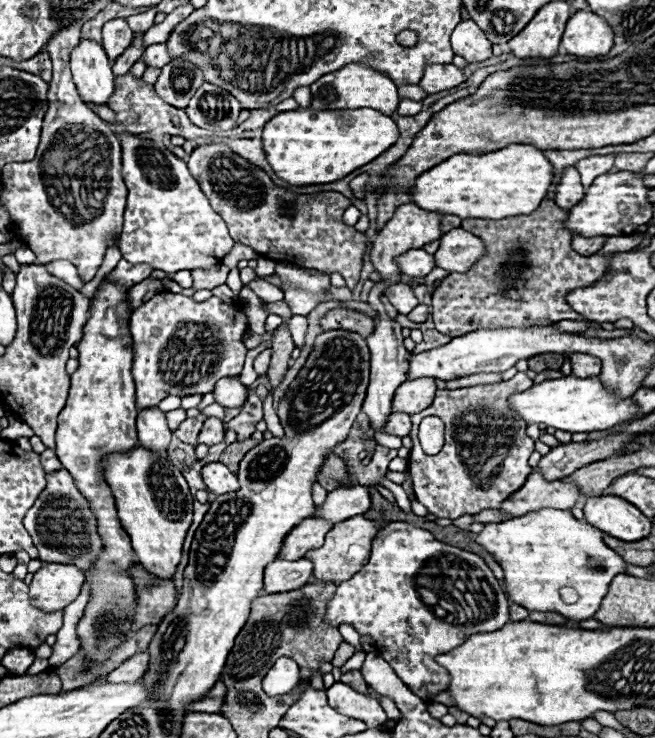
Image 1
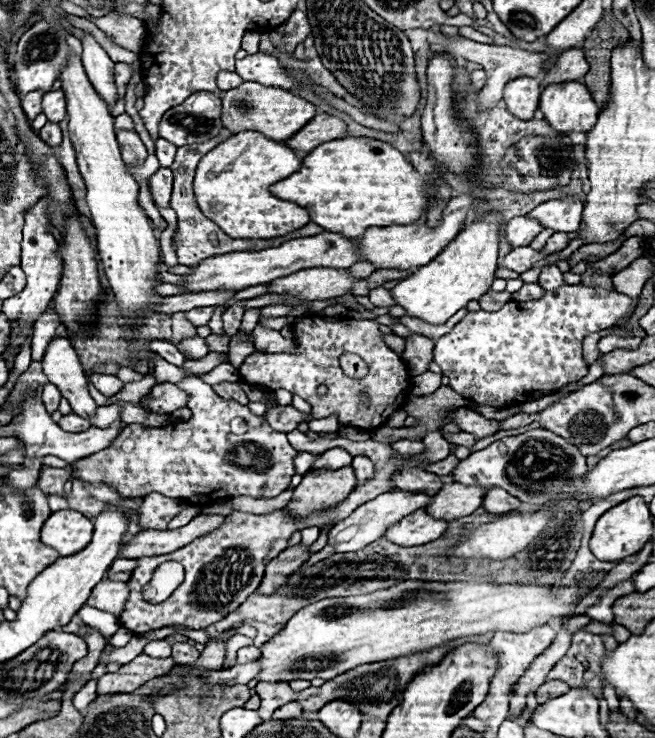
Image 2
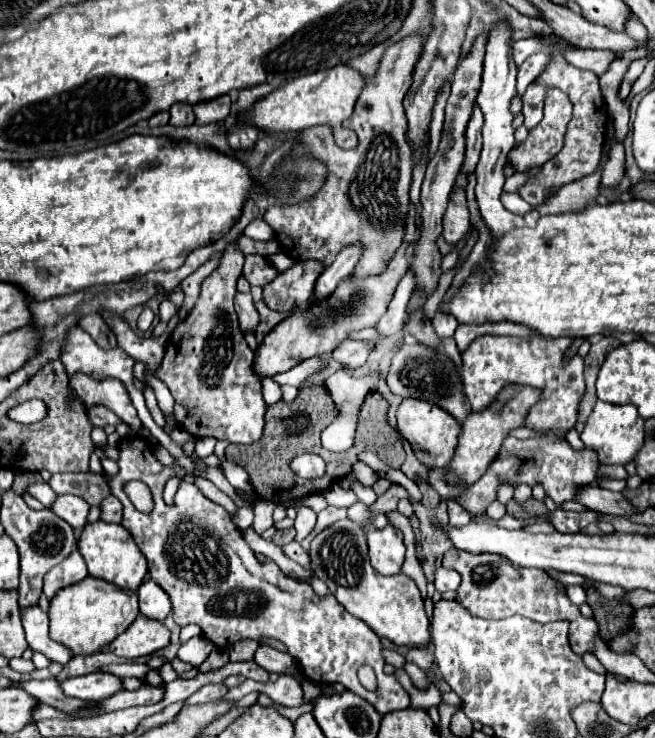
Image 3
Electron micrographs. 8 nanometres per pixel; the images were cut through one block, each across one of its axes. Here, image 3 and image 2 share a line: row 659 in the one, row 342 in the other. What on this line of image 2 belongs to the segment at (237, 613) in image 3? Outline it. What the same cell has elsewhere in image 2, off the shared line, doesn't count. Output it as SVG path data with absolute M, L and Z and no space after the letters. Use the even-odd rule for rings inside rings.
M304 316L292 326L296 352L254 352L246 356L238 374L244 382L258 386L260 390L288 390L296 396L302 396L312 406L312 418L328 418L338 414L338 422L342 426L356 428L378 428L386 424L386 420L404 406L404 398L408 394L408 372L402 358L392 352L380 338L378 322L374 320L336 320L328 322L320 316ZM344 352L358 354L368 364L368 374L364 378L348 378L340 368L340 356ZM320 384L328 386L328 394L320 396L316 388ZM360 392L370 392L372 404L364 408L358 404Z

